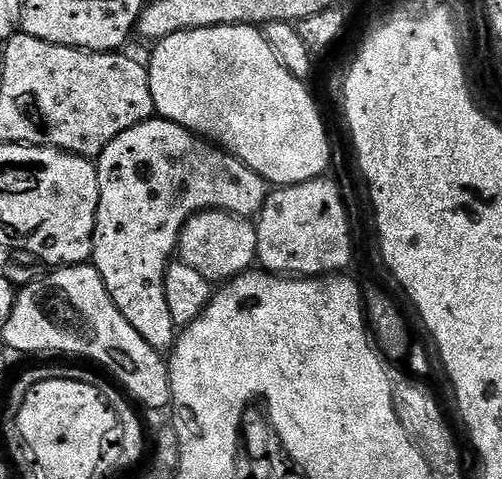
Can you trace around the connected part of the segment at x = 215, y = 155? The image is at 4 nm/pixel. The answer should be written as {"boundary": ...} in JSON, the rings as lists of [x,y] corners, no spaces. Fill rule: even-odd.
{"boundary":[[[158,115],[137,123],[137,127],[129,127],[129,131],[121,131],[121,135],[117,135],[117,139],[113,139],[113,143],[109,143],[109,147],[105,147],[105,151],[99,153],[97,164],[99,166],[99,206],[97,207],[97,219],[93,231],[91,261],[95,270],[101,275],[113,303],[117,303],[117,311],[121,311],[121,315],[125,315],[125,319],[129,319],[129,327],[133,327],[137,331],[137,335],[141,335],[141,339],[145,339],[145,343],[149,343],[149,347],[153,347],[164,355],[170,354],[175,348],[177,328],[173,316],[169,313],[168,300],[165,299],[165,272],[176,256],[179,236],[185,223],[193,214],[201,213],[204,209],[219,209],[223,213],[234,213],[236,217],[254,218],[267,201],[268,182],[264,181],[261,175],[257,175],[257,171],[253,171],[244,161],[239,160],[232,153],[216,147],[212,142],[190,133],[185,127],[172,121],[166,121],[164,117]]]}

